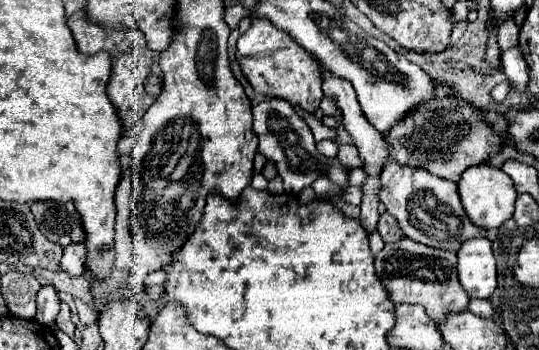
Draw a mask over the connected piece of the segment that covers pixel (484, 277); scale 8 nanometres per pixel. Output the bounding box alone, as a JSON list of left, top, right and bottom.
[458,238,496,300]

